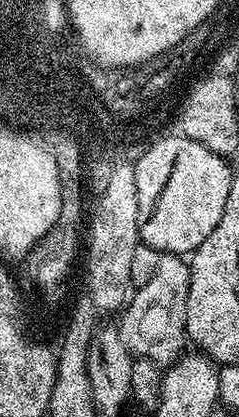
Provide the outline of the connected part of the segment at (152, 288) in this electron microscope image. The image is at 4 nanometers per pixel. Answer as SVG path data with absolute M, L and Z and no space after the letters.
M162 254L151 281L132 292L131 298L119 315L121 340L130 355L138 359L149 359L158 365L168 365L181 358L187 347L185 326L188 292L188 262L180 255Z

